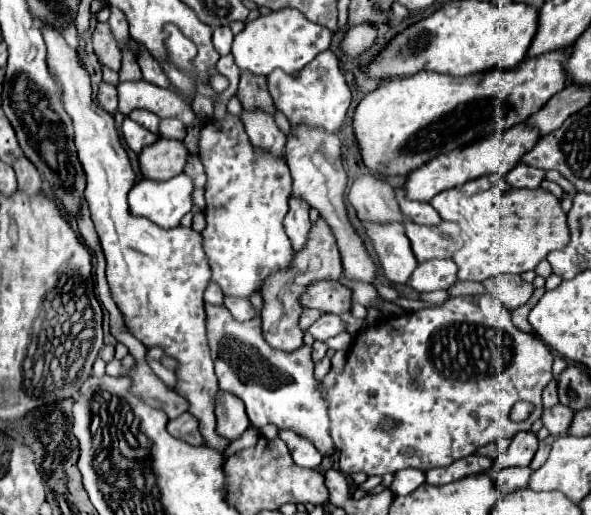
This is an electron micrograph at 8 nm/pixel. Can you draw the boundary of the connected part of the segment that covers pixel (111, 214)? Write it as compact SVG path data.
M43 27L47 51L49 51L49 71L55 83L63 91L65 109L75 123L75 143L79 151L79 161L87 175L87 203L91 209L91 221L95 223L97 235L101 239L103 253L107 257L107 281L111 287L111 297L121 307L125 319L129 319L129 329L145 345L159 345L169 357L179 361L177 391L189 399L189 413L201 419L201 433L205 435L205 445L213 445L223 451L229 443L215 433L215 393L217 377L213 373L213 359L207 341L207 313L203 293L211 283L209 259L203 251L203 237L191 227L161 229L149 219L137 217L129 211L127 193L135 185L135 171L121 147L115 119L101 111L91 99L89 73L77 59L77 53L65 47L65 41L57 31Z

